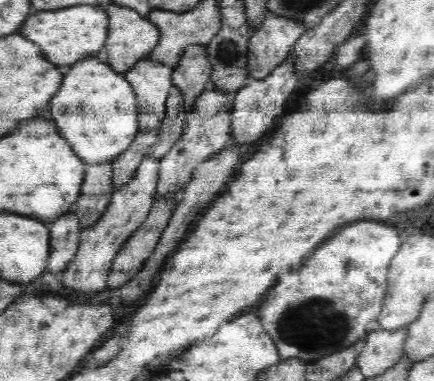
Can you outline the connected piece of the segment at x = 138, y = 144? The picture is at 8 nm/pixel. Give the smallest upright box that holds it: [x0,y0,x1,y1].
[112,132,159,188]

